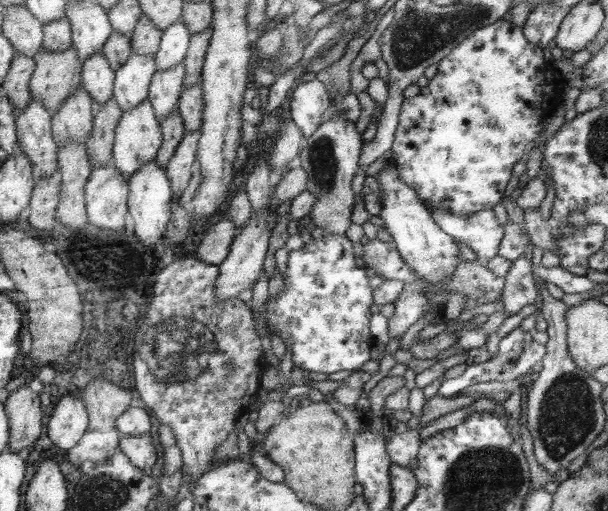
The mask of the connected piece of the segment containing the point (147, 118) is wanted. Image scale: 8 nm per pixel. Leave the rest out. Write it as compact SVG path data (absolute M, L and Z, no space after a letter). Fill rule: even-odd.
M146 98L139 106L122 114L121 122L117 126L117 137L114 139L115 161L114 166L123 174L123 177L133 177L143 165L151 163L157 157L162 143L160 121L151 101Z

